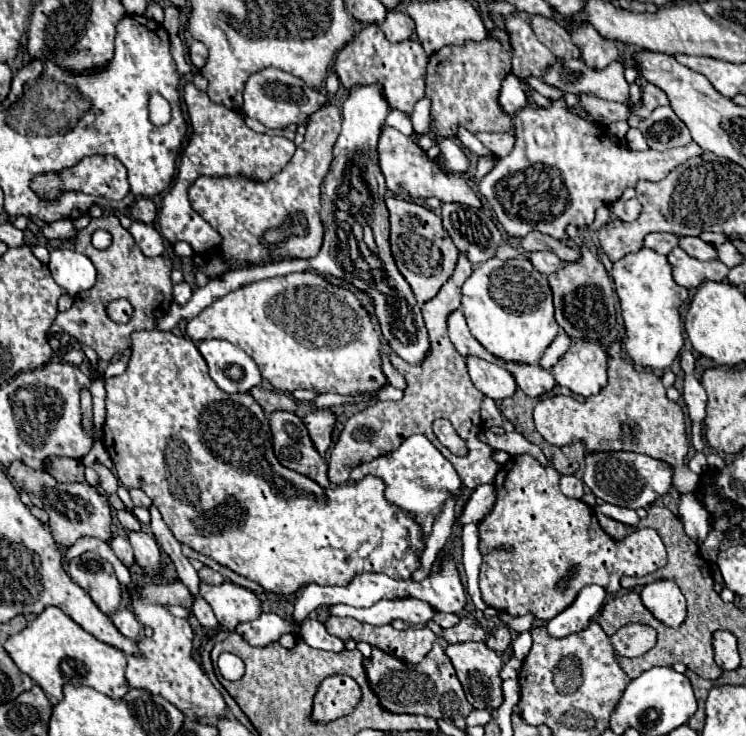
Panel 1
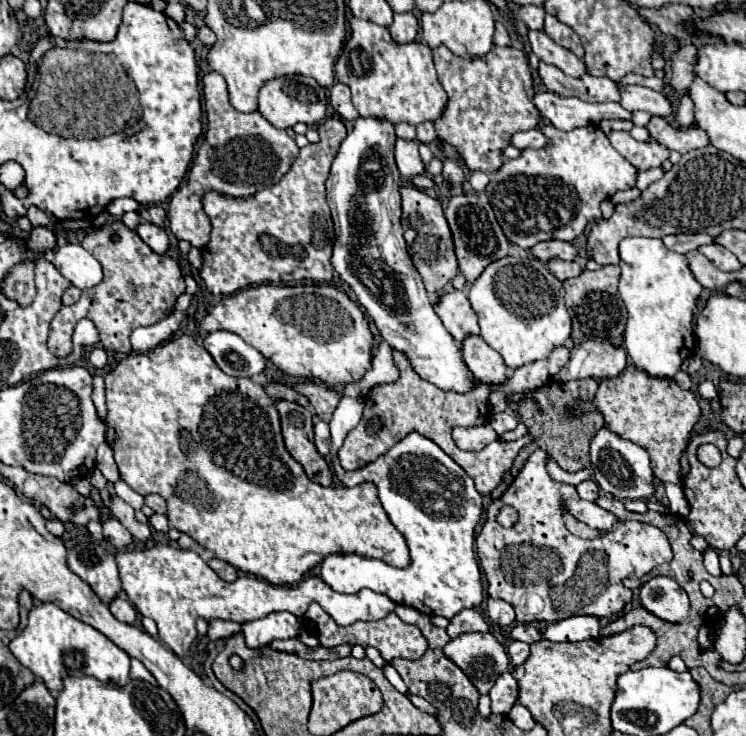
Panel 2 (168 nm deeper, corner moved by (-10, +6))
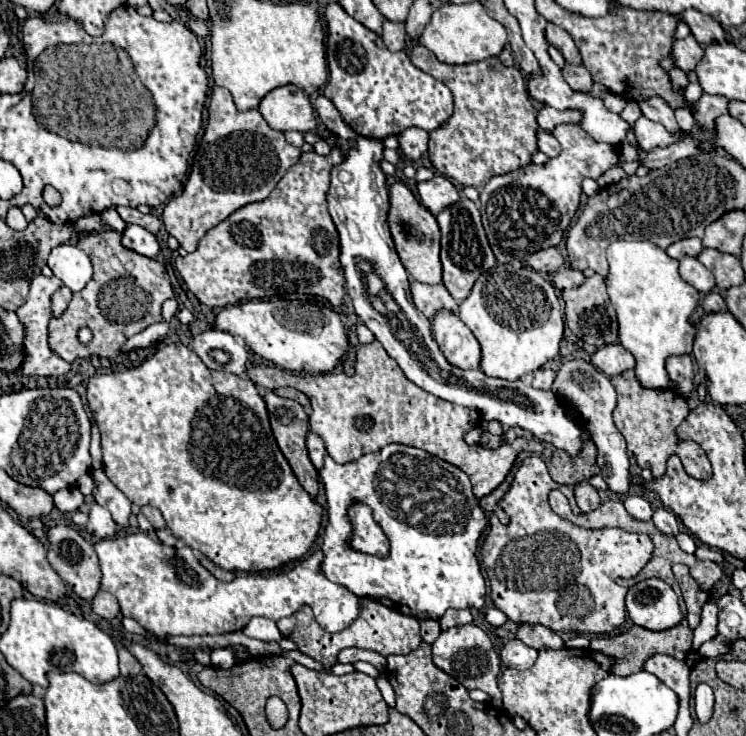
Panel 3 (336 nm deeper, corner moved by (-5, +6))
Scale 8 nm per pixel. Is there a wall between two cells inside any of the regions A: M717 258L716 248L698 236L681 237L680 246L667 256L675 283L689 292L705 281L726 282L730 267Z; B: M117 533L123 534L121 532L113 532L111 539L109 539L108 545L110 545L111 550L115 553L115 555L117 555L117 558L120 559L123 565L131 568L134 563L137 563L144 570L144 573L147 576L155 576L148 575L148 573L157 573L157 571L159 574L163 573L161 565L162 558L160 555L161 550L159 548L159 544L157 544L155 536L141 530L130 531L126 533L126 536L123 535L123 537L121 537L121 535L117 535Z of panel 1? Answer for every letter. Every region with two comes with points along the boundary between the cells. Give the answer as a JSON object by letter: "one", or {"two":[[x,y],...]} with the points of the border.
{"A":{"two":[[679,246],[698,260],[716,259]]},"B":{"two":[[126,535],[132,549],[135,562]]}}

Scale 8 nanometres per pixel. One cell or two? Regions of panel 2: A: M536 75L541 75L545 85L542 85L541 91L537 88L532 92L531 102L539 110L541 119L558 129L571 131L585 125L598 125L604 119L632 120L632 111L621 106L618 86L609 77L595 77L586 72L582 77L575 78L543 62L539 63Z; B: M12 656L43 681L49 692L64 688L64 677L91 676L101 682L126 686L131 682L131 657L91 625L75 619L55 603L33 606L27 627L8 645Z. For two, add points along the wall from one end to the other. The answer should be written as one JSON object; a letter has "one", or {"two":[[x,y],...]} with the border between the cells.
{"A":{"two":[[542,88],[562,96],[577,96],[588,101],[619,102]]},"B":"one"}

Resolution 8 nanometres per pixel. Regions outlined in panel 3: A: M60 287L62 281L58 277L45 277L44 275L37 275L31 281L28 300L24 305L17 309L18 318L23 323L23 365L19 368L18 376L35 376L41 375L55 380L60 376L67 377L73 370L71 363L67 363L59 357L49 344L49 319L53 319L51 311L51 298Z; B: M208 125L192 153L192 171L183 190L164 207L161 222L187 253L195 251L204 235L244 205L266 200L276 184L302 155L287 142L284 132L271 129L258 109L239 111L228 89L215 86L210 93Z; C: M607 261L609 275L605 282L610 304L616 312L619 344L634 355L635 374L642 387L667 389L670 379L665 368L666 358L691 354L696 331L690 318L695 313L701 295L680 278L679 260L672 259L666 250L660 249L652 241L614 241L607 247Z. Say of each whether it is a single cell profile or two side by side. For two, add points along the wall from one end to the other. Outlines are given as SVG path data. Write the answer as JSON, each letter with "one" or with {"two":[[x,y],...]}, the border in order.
{"A":"one","B":"one","C":"one"}

